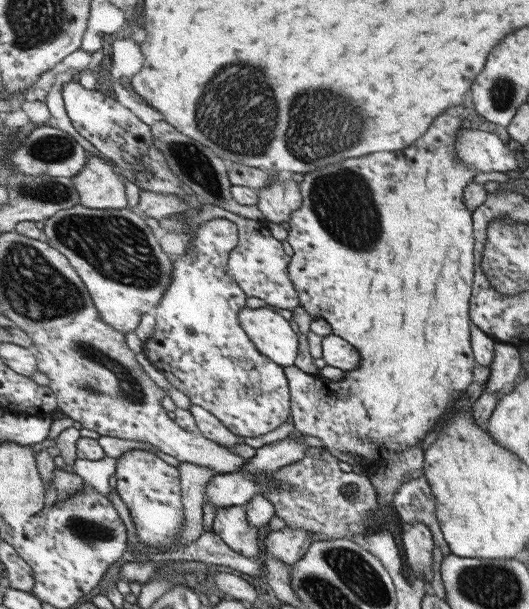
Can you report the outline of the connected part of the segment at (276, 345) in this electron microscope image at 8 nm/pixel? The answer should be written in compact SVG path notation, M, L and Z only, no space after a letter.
M245 307L239 314L239 321L261 354L272 358L278 366L295 364L299 338L281 314L266 307Z

